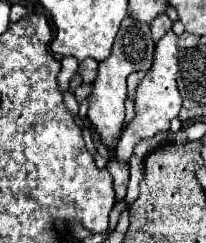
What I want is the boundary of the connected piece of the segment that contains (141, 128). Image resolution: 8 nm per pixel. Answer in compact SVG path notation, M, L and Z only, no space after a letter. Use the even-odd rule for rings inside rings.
M169 31L157 45L155 45L155 59L149 73L141 79L135 95L135 117L125 127L121 141L115 147L115 157L123 163L129 163L133 147L143 137L153 137L159 131L167 131L171 119L175 119L181 111L181 95L177 89L177 69L179 69L179 47L177 35Z

